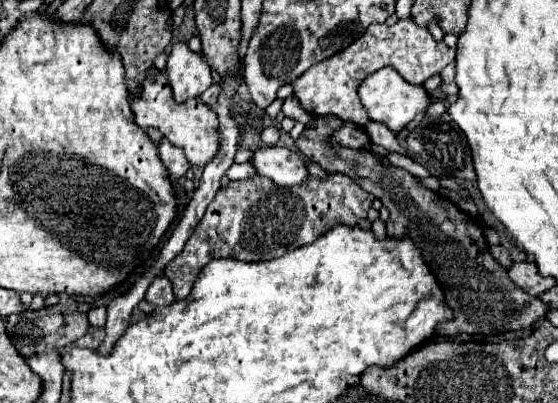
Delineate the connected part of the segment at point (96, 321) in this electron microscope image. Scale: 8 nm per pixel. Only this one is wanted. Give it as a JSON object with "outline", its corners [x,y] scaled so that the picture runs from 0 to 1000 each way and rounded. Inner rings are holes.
{"outline":[[[170,762],[170,767],[163,767],[163,772],[156,777],[156,787],[159,787],[159,801],[163,801],[167,811],[181,811],[181,806],[188,806],[192,767],[188,767],[188,762]]]}

